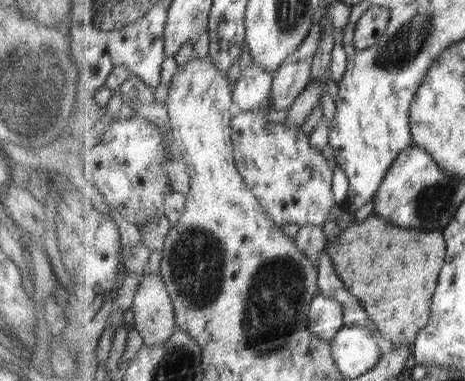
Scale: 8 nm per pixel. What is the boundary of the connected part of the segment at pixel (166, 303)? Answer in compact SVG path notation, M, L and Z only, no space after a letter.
M160 272L157 275L144 275L142 283L139 283L138 293L133 302L134 328L146 346L162 346L174 336L178 329L175 321L174 301L170 295L170 291L166 290L164 275Z

